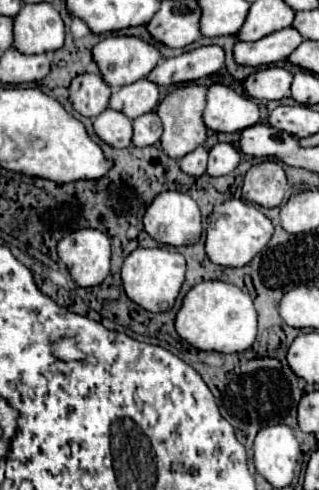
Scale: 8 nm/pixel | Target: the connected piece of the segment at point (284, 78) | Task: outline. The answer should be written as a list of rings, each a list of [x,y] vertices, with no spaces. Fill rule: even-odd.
[[[268,67],[250,75],[244,81],[244,89],[252,99],[282,99],[290,93],[294,75],[286,67]]]

